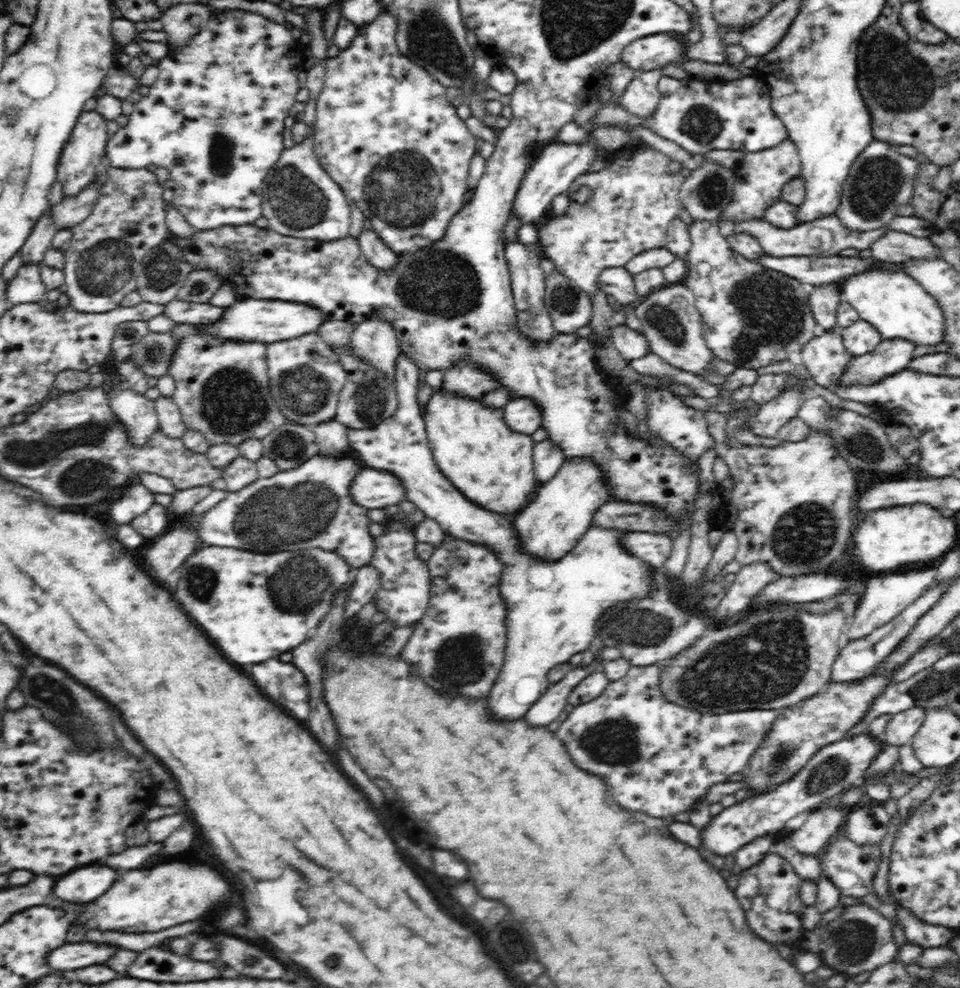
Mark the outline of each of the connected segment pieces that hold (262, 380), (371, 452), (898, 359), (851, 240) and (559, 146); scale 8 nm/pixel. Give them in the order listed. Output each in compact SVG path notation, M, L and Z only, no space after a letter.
M190 323L175 324L170 333L177 340L167 372L176 381L176 390L170 397L178 405L187 429L202 433L210 445L224 443L239 445L248 438L262 440L286 422L270 391L268 365L265 359L266 343L218 339L208 331L202 331L200 325Z
M399 351L395 366L395 387L398 397L396 412L386 420L383 420L374 428L348 429L348 446L352 456L356 457L362 467L370 467L390 471L400 479L405 487L407 500L414 503L418 510L430 519L434 519L446 534L456 538L467 540L474 544L483 544L484 547L496 553L498 561L502 563L499 593L507 606L506 613L506 644L505 657L498 678L495 680L492 690L489 692L488 712L502 720L514 720L524 717L528 709L546 692L550 681L548 673L557 664L568 663L577 652L583 652L592 646L599 634L599 619L604 612L618 606L620 602L628 600L640 600L652 592L653 568L644 560L639 560L625 550L622 544L624 530L616 528L601 528L590 526L582 538L578 540L574 548L558 562L545 562L530 554L525 554L522 541L515 532L511 519L505 518L496 512L487 510L480 504L474 504L466 500L448 480L448 477L439 469L427 439L425 422L422 410L416 399L420 370L414 365L414 359L408 357L404 351Z
M882 339L882 342L870 353L854 357L846 370L842 372L840 381L844 385L871 385L888 375L906 369L912 354L914 341L908 339Z
M835 214L822 216L822 218L816 218L812 222L798 224L794 228L789 229L778 228L778 226L774 226L772 223L762 219L754 219L751 221L738 221L734 223L734 228L730 230L733 233L750 233L750 235L758 239L764 253L778 258L789 256L829 257L838 255L845 248L856 248L858 251L866 250L886 231L892 230L886 227L864 232L852 231L846 229Z
M594 140L584 145L563 144L555 141L547 144L539 151L534 164L525 172L511 204L511 215L516 216L523 223L535 224L540 216L549 213L554 197L560 193L567 193L577 176L588 173L590 164L607 154L594 143Z

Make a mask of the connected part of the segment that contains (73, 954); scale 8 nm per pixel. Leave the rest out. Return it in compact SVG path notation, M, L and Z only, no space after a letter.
M78 942L78 944L64 944L52 949L46 956L46 961L54 972L62 970L76 970L80 966L102 964L114 956L116 948L110 944L94 944L94 942Z

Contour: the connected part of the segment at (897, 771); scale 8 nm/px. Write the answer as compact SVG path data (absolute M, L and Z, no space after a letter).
M884 742L883 747L870 761L870 766L863 772L861 782L865 784L888 784L890 787L898 782L905 772L899 767L898 747Z

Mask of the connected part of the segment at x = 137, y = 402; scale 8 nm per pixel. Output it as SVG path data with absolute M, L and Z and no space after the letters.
M123 382L118 388L110 389L107 394L111 398L110 407L118 422L126 427L132 446L145 445L149 436L159 428L154 401L144 393L137 393L126 387Z

